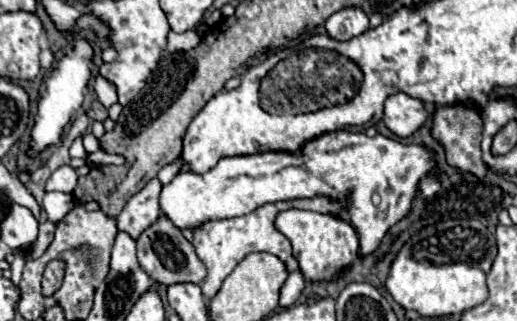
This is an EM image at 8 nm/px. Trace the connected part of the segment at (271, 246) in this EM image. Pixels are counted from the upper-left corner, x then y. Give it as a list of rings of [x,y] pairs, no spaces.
[[[300,198],[300,200],[288,200],[288,202],[274,202],[274,204],[264,204],[260,208],[256,208],[254,212],[246,214],[246,216],[238,216],[238,218],[228,218],[228,220],[212,220],[212,222],[204,222],[202,226],[194,228],[194,240],[192,244],[196,244],[196,254],[198,258],[204,262],[208,274],[202,280],[200,288],[202,294],[212,300],[222,282],[226,280],[226,276],[250,254],[250,252],[270,252],[276,254],[290,272],[298,270],[298,262],[292,254],[292,244],[288,242],[288,238],[284,238],[276,228],[274,228],[274,218],[278,212],[282,210],[290,210],[290,208],[302,208],[302,210],[316,210],[316,212],[324,212],[324,214],[336,214],[342,206],[340,202],[332,202],[330,198]]]

